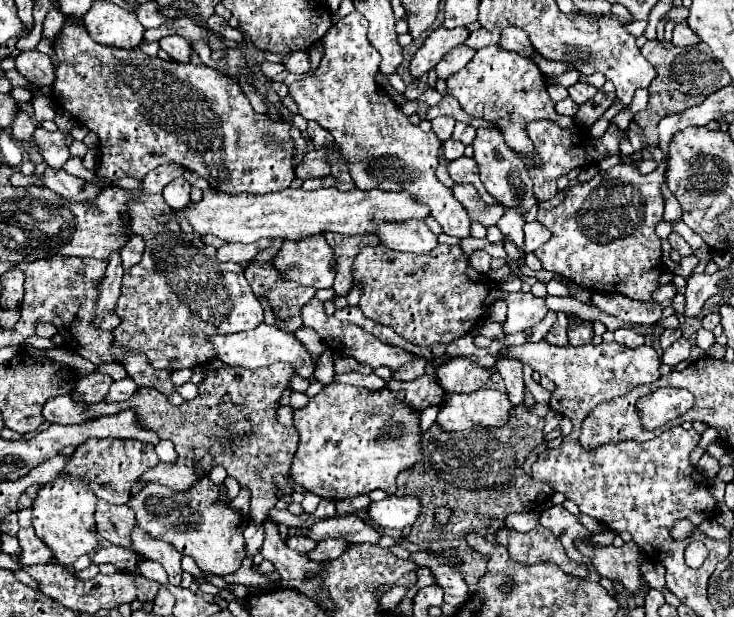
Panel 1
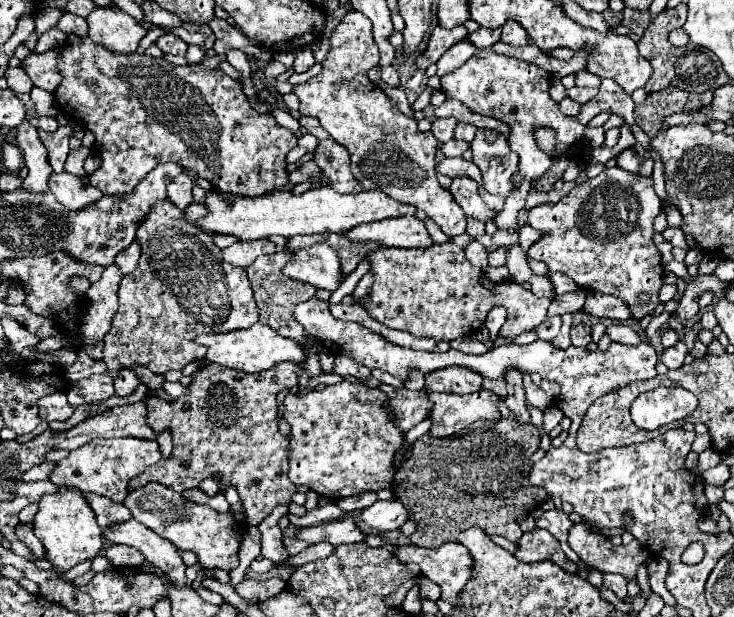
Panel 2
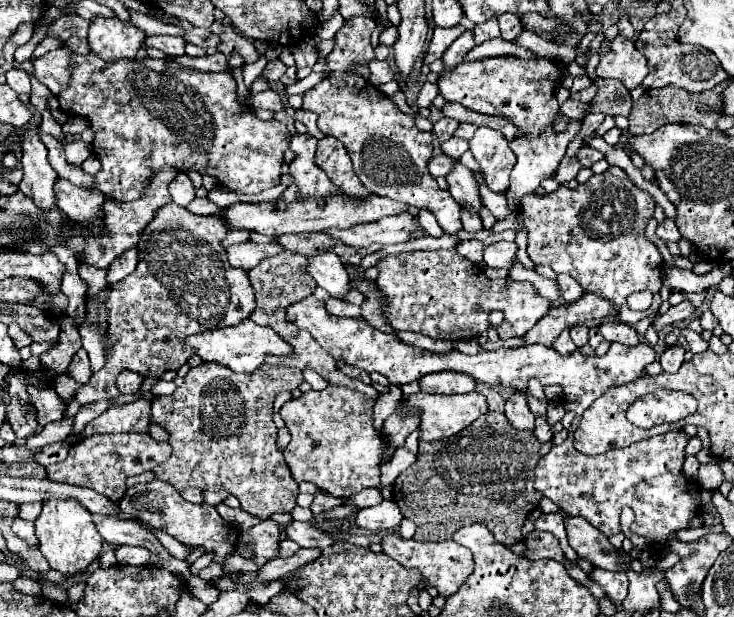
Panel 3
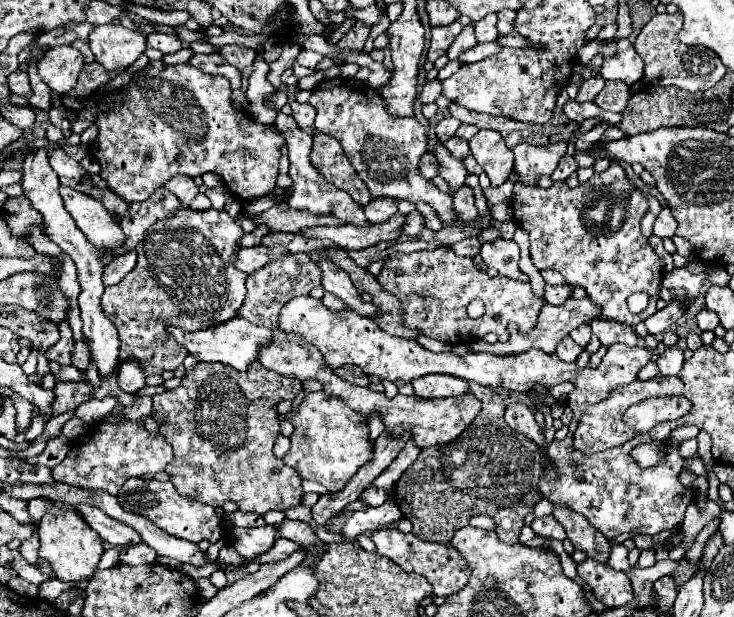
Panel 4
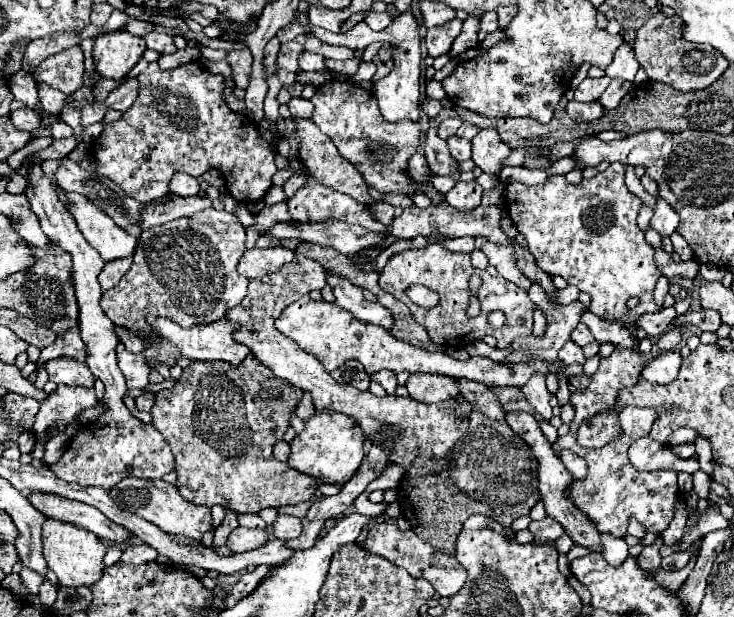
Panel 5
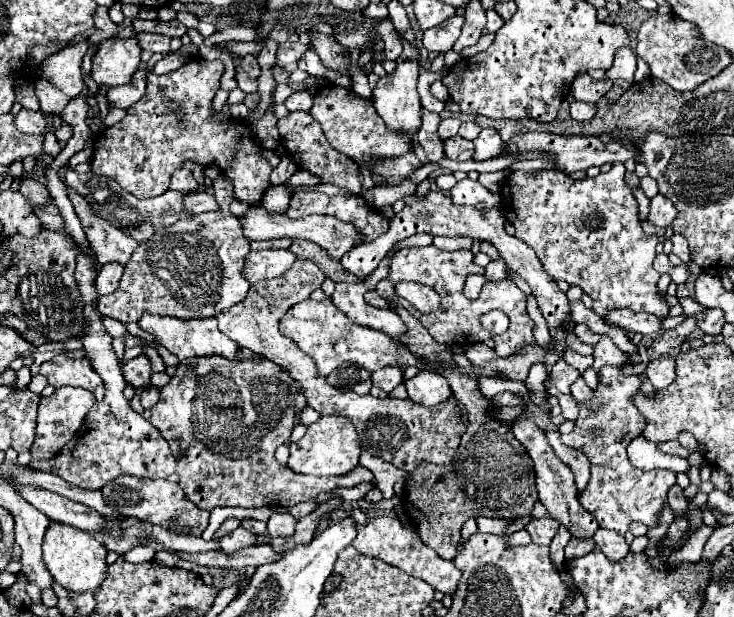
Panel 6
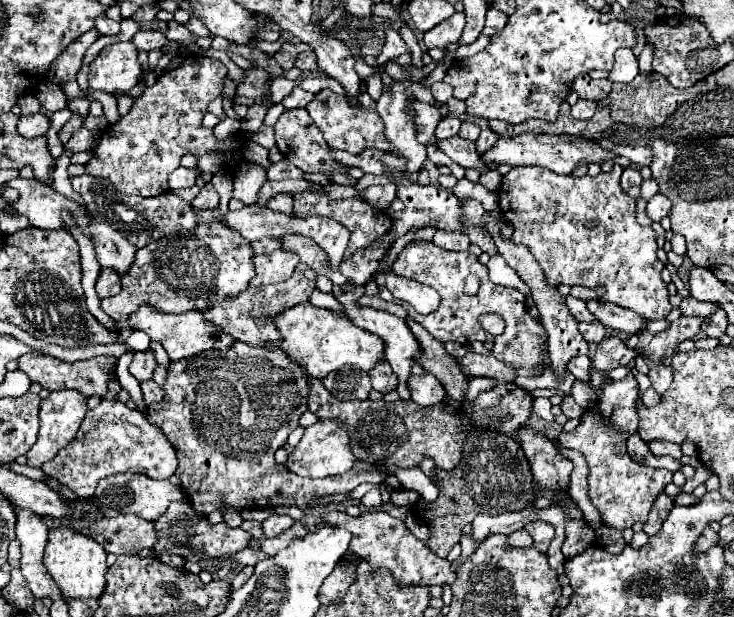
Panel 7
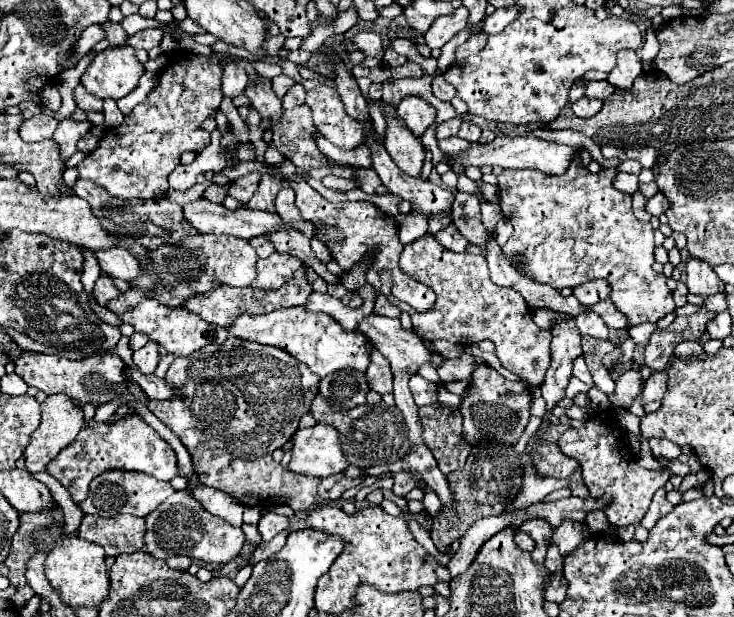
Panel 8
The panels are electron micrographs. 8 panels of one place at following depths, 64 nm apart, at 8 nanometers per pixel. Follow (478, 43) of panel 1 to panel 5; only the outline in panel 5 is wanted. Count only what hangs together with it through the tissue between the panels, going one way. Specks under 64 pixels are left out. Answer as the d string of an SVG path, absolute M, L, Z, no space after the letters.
M486 12L482 18L480 18L480 30L478 30L478 38L480 42L490 34L498 30L498 18L496 18L496 12Z

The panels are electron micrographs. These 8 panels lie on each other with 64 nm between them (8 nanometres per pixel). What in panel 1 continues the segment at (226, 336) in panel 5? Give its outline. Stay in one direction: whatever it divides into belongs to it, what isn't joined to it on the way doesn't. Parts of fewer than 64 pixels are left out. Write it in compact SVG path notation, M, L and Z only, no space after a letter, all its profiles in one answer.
M260 324L254 330L248 332L238 332L238 334L228 334L228 336L214 336L212 338L214 348L218 352L218 360L230 364L230 366L242 366L242 368L260 368L260 366L270 366L274 362L286 362L294 368L296 374L310 378L314 372L314 362L310 352L304 348L304 344L290 332L284 332L278 326L270 324Z

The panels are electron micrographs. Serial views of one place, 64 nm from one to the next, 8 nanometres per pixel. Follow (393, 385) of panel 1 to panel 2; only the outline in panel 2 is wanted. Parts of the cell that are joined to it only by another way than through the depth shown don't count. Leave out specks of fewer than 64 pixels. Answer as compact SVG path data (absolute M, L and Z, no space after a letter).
M381 383L379 386L390 399L392 406L392 420L402 428L402 432L408 432L412 426L416 426L424 416L430 412L432 402L428 400L428 390L406 390L406 388L393 388Z

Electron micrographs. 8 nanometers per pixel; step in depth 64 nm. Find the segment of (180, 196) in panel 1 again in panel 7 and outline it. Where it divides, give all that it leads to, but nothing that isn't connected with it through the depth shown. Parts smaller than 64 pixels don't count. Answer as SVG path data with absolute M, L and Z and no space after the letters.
M178 168L170 174L168 182L170 182L170 188L172 190L180 190L180 188L192 188L196 184L195 170L188 170L188 168Z

